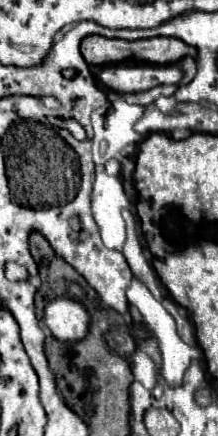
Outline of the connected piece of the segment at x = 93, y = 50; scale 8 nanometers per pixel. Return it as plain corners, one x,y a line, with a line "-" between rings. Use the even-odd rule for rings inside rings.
91,35
83,39
81,53
91,65
111,65
127,61
167,65
179,61
185,55
197,57
197,49
187,47
183,41
171,37
127,41

